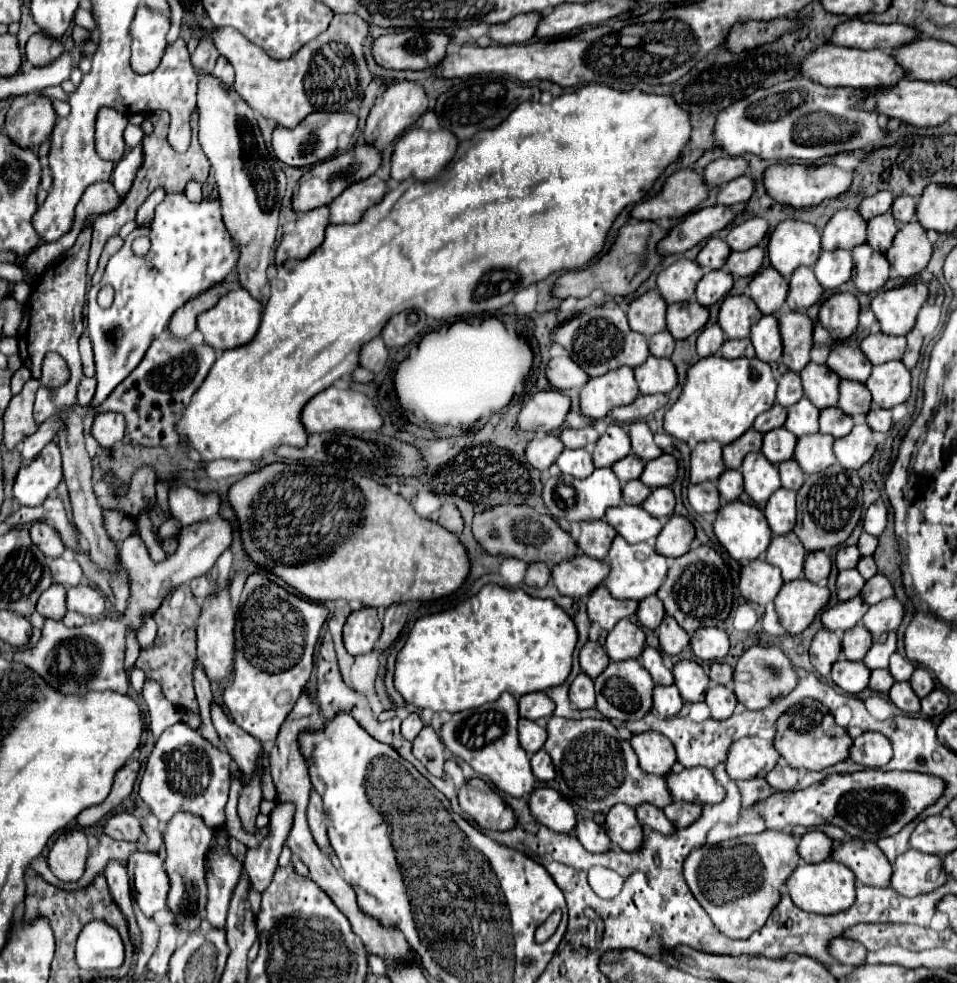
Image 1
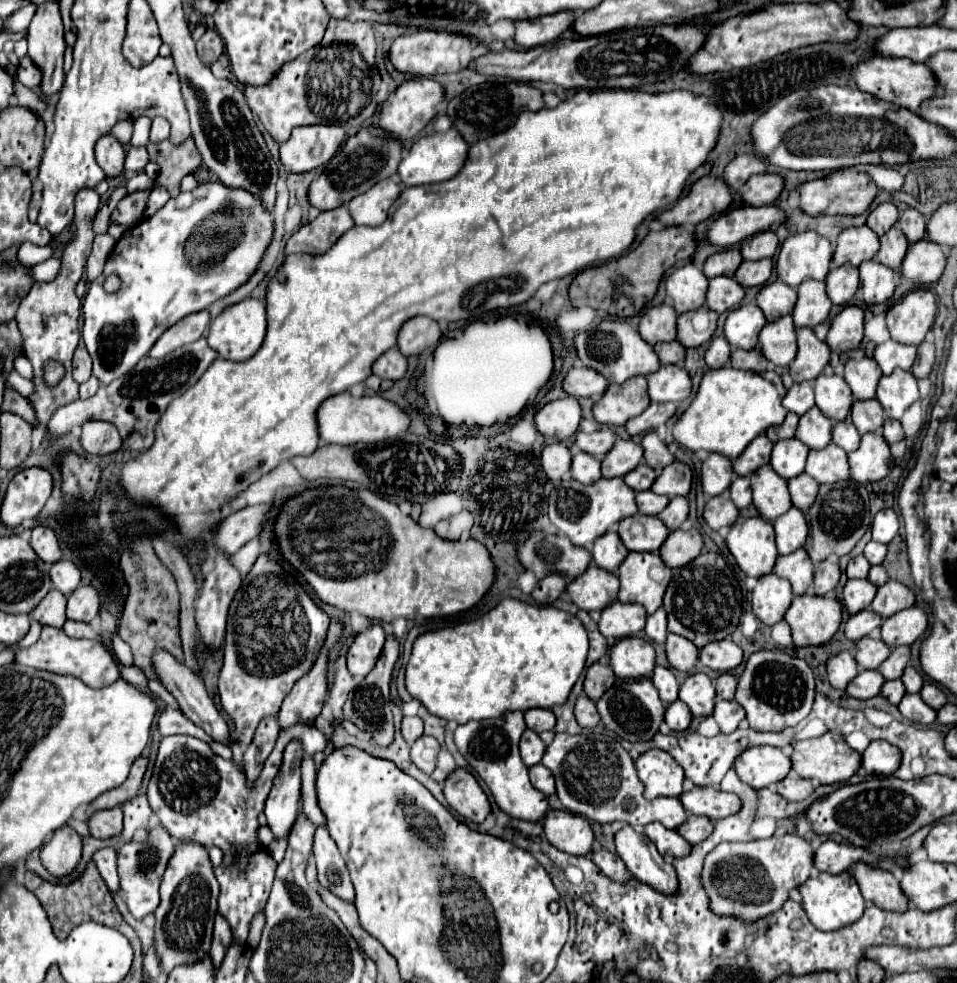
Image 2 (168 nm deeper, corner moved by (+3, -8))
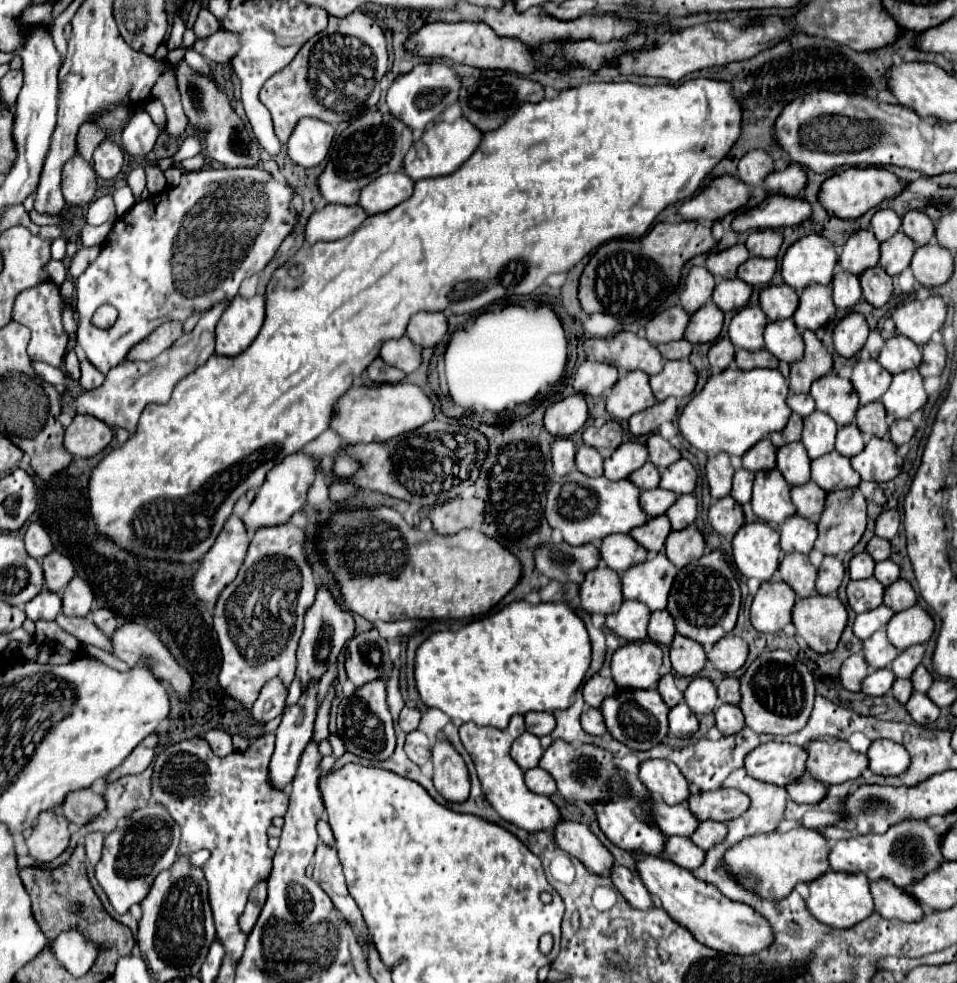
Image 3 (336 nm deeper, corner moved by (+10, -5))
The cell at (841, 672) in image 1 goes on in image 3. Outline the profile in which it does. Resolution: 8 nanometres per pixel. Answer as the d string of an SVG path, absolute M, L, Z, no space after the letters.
M889 668L871 672L871 674L865 678L863 692L865 692L867 696L885 696L885 694L891 692L895 678L897 678L897 676L893 676L893 672L891 672Z

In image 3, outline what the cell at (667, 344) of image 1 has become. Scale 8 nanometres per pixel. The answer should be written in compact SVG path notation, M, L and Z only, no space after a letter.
M677 340L677 342L669 342L669 344L661 344L657 346L659 352L663 354L665 360L687 360L691 356L693 344L689 340Z

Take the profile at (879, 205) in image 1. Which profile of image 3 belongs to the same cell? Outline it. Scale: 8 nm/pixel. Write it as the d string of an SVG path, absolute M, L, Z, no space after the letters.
M879 210L871 220L871 230L879 242L889 240L901 228L901 218L893 210Z

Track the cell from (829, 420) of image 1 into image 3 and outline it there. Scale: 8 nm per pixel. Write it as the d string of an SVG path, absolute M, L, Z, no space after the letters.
M849 424L847 428L839 428L837 432L837 442L835 442L835 450L847 458L857 456L861 450L865 448L865 440L861 436L861 430L857 428L857 424Z

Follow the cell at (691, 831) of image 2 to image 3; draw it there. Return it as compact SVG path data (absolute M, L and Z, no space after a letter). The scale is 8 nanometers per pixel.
M707 820L707 822L699 824L699 828L691 836L691 840L695 840L695 844L699 848L709 850L709 848L721 844L725 840L725 836L727 836L727 824L725 822L715 822L715 820L711 822L711 820Z

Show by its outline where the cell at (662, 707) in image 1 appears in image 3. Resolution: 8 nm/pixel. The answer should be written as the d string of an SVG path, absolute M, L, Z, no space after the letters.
M685 702L677 704L669 712L669 730L679 738L693 736L699 730L699 720L697 720L697 716L691 712L691 708Z

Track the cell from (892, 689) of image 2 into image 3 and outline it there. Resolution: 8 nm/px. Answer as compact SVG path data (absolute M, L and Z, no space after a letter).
M897 678L895 680L895 684L893 684L893 692L891 692L901 704L907 704L907 700L909 700L909 696L913 694L913 684L911 684L911 680L901 680L901 678Z

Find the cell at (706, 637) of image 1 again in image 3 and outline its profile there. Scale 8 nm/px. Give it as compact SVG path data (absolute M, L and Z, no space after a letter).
M727 634L725 638L721 638L713 648L711 652L707 654L709 662L715 664L715 668L723 674L731 674L735 670L739 670L745 660L747 660L747 654L749 654L749 648L747 648L747 642L741 640L739 636L733 636L733 634Z

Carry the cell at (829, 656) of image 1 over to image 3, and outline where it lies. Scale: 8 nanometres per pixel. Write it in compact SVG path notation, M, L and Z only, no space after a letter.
M853 654L841 666L841 684L851 692L859 692L861 682L867 678L867 674L869 674L869 666L863 654Z

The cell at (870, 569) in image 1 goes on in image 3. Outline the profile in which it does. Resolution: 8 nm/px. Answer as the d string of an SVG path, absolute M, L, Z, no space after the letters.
M883 560L875 566L875 578L881 580L881 584L885 584L885 586L899 580L899 576L901 576L901 568L893 560Z

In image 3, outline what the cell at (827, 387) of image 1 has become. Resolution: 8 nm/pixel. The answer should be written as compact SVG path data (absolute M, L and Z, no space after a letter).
M827 374L813 382L811 396L817 402L817 410L829 414L839 428L851 424L859 408L859 396L851 380L845 380L837 374Z

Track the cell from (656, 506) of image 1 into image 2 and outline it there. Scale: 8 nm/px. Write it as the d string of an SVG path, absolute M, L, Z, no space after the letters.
M674 497L674 499L670 499L670 503L666 505L666 509L660 511L660 515L658 515L658 519L660 519L670 531L678 529L680 523L682 523L686 517L688 517L688 501L686 501L686 497Z

